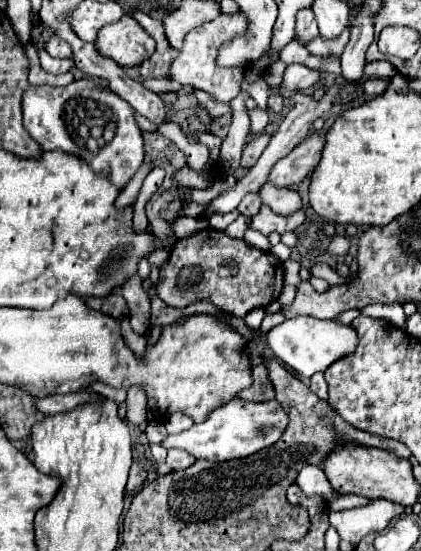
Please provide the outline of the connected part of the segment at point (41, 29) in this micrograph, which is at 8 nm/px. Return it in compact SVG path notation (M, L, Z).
M37 21L33 27L31 27L31 41L35 41L35 49L45 49L47 41L55 35L55 31L51 27L47 27L43 21Z

